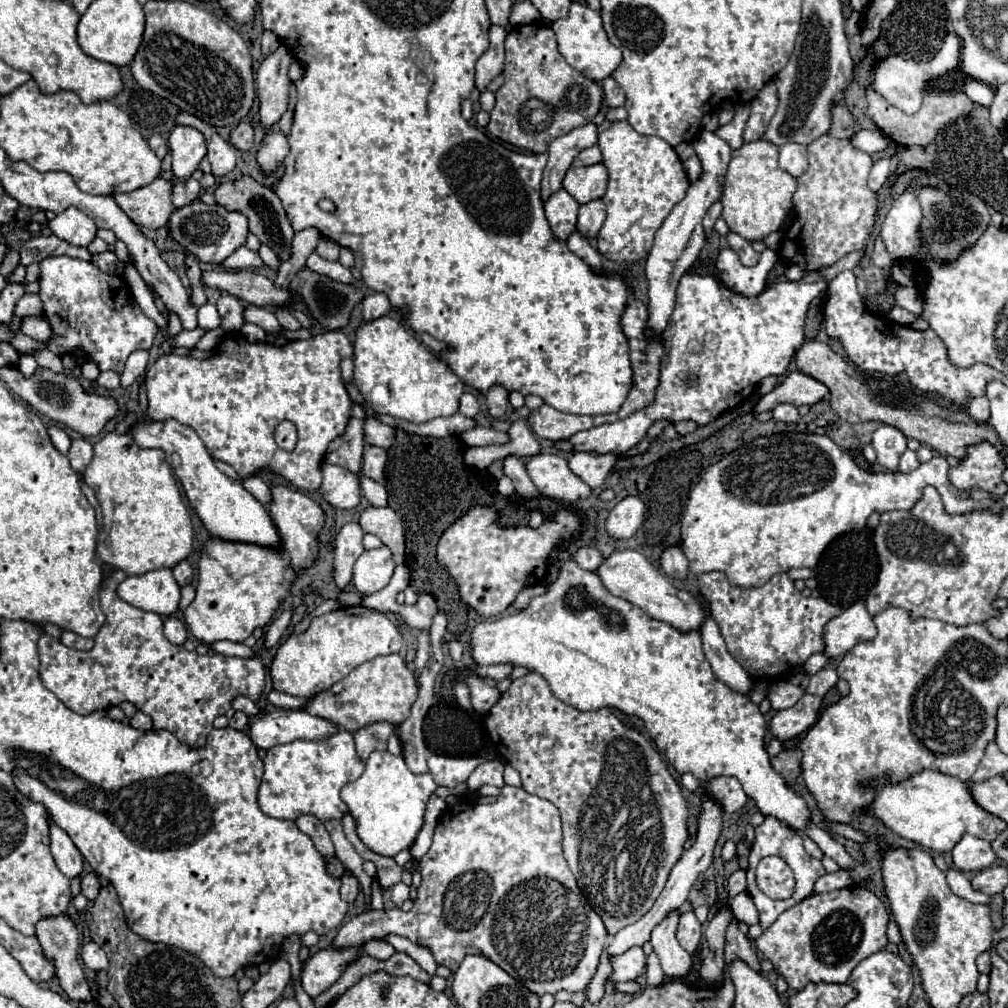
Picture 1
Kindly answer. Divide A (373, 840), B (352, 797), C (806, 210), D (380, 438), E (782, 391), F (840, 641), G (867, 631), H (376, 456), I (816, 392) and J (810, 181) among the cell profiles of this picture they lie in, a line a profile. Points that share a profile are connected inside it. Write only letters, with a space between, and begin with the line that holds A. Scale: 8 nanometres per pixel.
A B
C J
D
E I
F G
H

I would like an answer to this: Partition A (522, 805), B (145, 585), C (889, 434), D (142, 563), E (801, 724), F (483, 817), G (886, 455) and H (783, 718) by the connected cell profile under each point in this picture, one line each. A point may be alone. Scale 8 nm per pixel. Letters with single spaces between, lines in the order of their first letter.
A F
B
C G
D
E H

